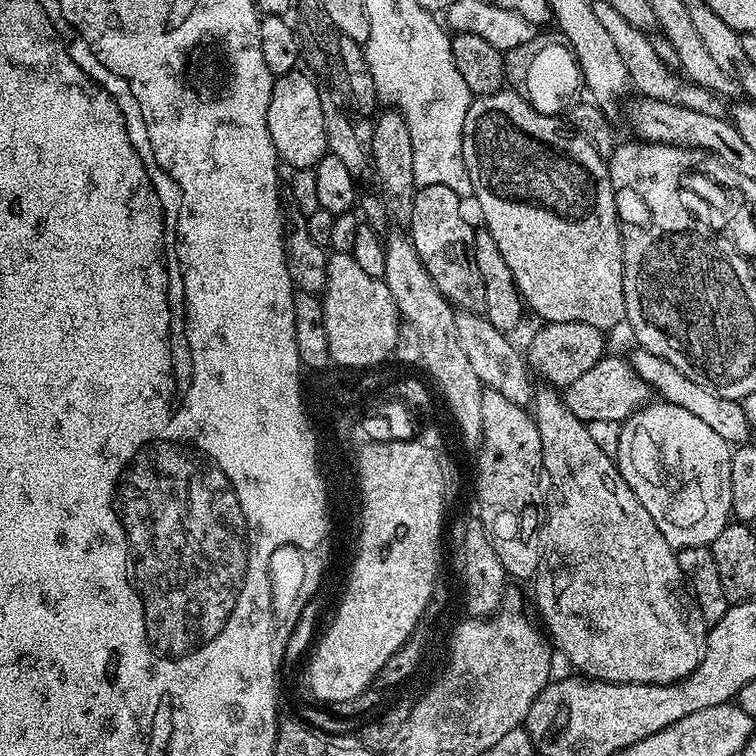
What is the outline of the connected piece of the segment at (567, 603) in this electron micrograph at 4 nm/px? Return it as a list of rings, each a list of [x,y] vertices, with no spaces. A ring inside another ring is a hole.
[[[543,387],[533,391],[530,411],[538,426],[538,438],[542,438],[546,481],[546,515],[542,520],[546,547],[534,585],[536,608],[548,627],[547,635],[557,649],[564,651],[577,673],[597,682],[676,684],[687,678],[703,658],[710,627],[684,583],[682,570],[678,570],[677,549],[668,545],[662,530],[654,526],[654,518],[646,514],[646,506],[626,486],[615,459],[590,438],[587,423],[566,406],[561,389]],[[608,540],[616,540],[616,561],[609,568]]]

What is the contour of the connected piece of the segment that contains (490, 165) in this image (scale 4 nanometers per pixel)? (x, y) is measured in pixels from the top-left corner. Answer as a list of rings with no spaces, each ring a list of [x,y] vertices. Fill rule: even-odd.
[[[501,90],[490,94],[489,96],[477,96],[472,101],[470,110],[466,114],[466,122],[464,123],[464,133],[462,134],[462,158],[466,162],[466,170],[470,174],[470,182],[472,183],[472,196],[476,204],[480,207],[480,212],[484,215],[482,220],[483,227],[488,229],[490,238],[494,238],[494,242],[498,242],[498,251],[502,253],[502,258],[506,258],[506,266],[510,266],[510,274],[516,280],[516,285],[520,287],[520,295],[525,305],[529,309],[532,308],[541,316],[541,321],[547,323],[562,323],[562,322],[584,322],[589,326],[594,326],[601,330],[609,330],[608,328],[616,328],[619,324],[625,323],[626,317],[624,315],[624,240],[620,237],[620,217],[618,215],[618,197],[612,183],[610,182],[610,174],[608,173],[608,166],[605,157],[598,154],[598,150],[594,150],[594,146],[590,141],[584,137],[583,134],[573,130],[567,123],[559,124],[561,121],[555,116],[547,116],[541,112],[535,112],[517,92],[511,90]]]

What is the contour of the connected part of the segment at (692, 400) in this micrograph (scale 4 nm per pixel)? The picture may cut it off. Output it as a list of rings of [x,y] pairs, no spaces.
[[[637,347],[636,353],[630,356],[632,369],[649,386],[653,393],[660,392],[659,399],[665,404],[682,406],[682,410],[690,410],[710,430],[714,430],[723,440],[728,441],[733,446],[749,443],[753,439],[754,430],[748,424],[748,419],[744,413],[744,405],[741,401],[722,398],[722,394],[714,394],[714,390],[706,390],[706,386],[701,386],[698,382],[693,382],[691,378],[686,378],[678,366],[670,366],[666,358],[658,358],[658,354],[650,354],[645,348]]]

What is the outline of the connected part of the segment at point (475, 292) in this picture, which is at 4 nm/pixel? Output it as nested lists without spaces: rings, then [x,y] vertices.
[[[450,186],[420,188],[414,198],[410,235],[422,266],[426,266],[430,278],[449,304],[460,310],[480,310],[484,306],[484,287],[478,274],[478,262],[474,262],[476,228],[464,217],[460,204],[462,197],[454,194]]]

